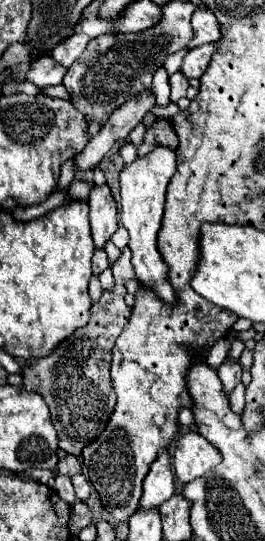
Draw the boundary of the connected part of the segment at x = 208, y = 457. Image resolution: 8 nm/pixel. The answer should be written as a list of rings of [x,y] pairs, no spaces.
[[[187,432],[177,440],[173,470],[181,482],[191,482],[221,462],[221,452],[197,432]]]

